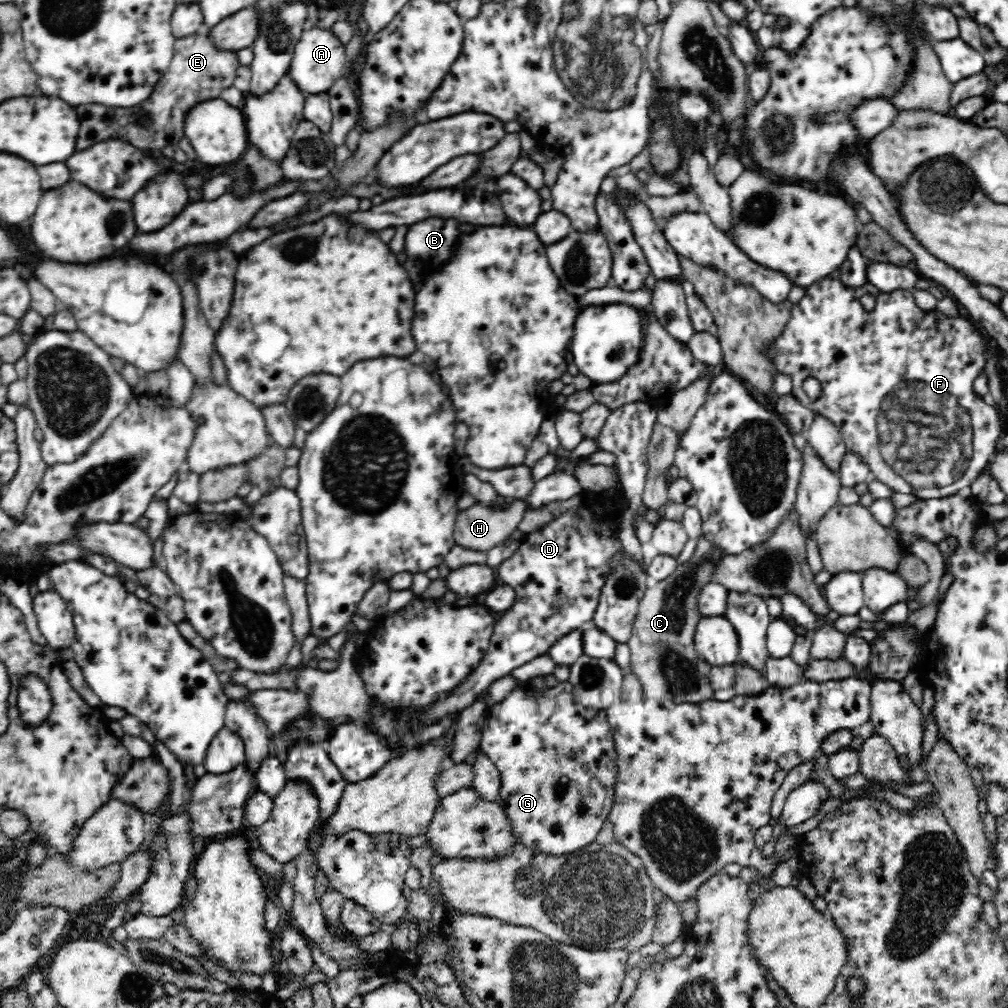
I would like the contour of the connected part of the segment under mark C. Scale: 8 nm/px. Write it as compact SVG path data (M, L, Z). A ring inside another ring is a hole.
M706 537L700 538L689 559L677 564L675 571L663 581L650 582L640 600L630 641L632 653L629 671L636 674L644 686L644 698L669 695L677 704L700 705L715 700L711 688L711 666L695 648L695 632L702 613L698 609L700 590L714 581L712 572L724 552Z

